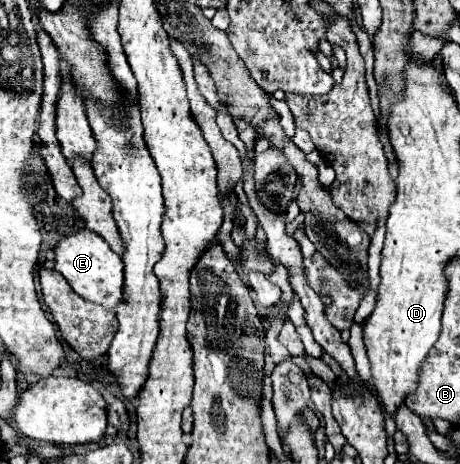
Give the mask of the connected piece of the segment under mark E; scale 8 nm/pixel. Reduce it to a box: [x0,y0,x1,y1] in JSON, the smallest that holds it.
[54,227,124,309]

